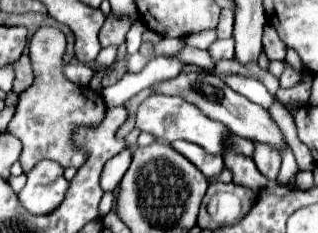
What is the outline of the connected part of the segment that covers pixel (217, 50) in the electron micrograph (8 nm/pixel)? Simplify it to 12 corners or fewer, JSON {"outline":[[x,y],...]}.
{"outline":[[216,41],[208,49],[214,63],[234,59],[234,41]]}

